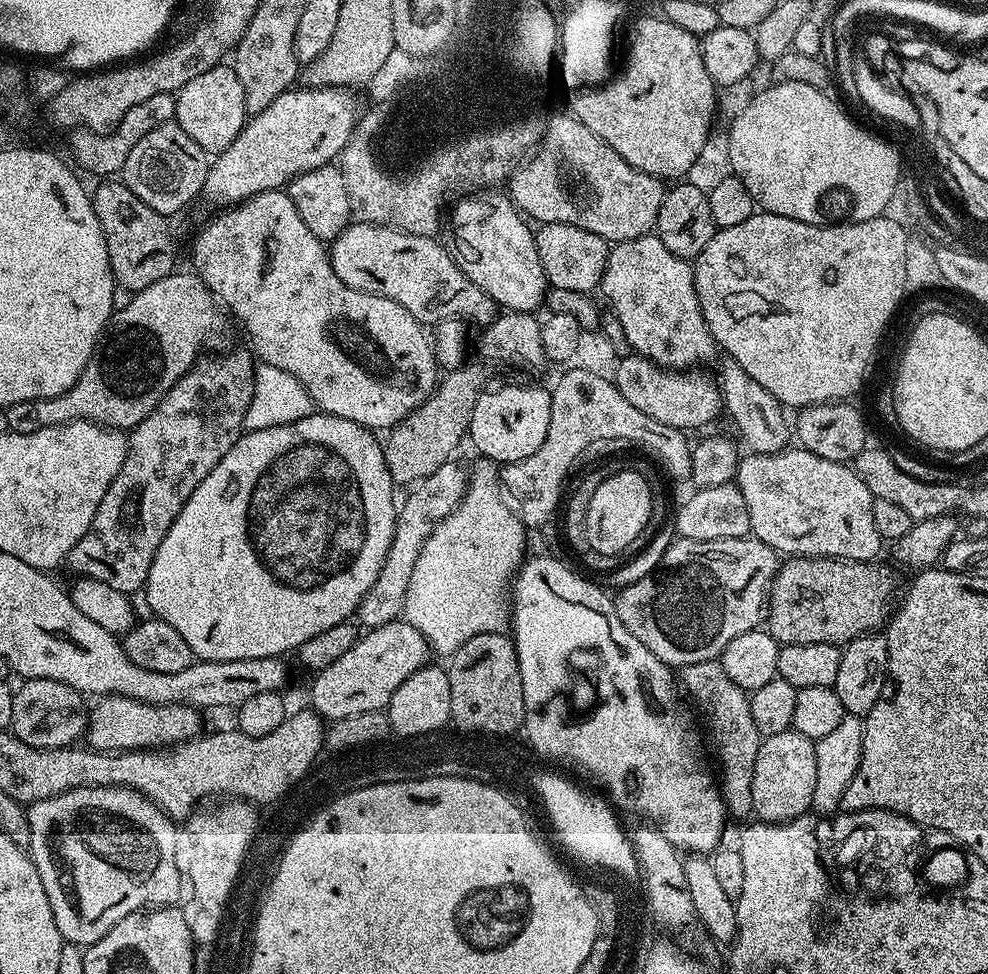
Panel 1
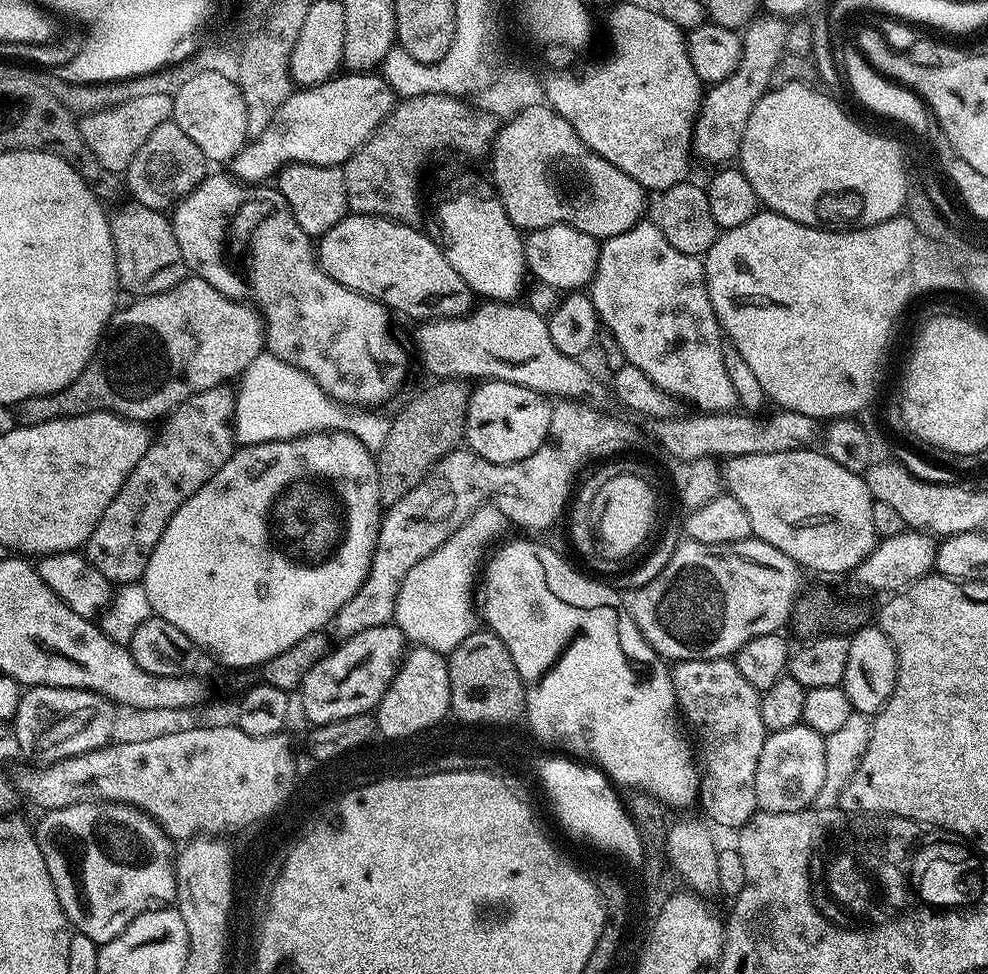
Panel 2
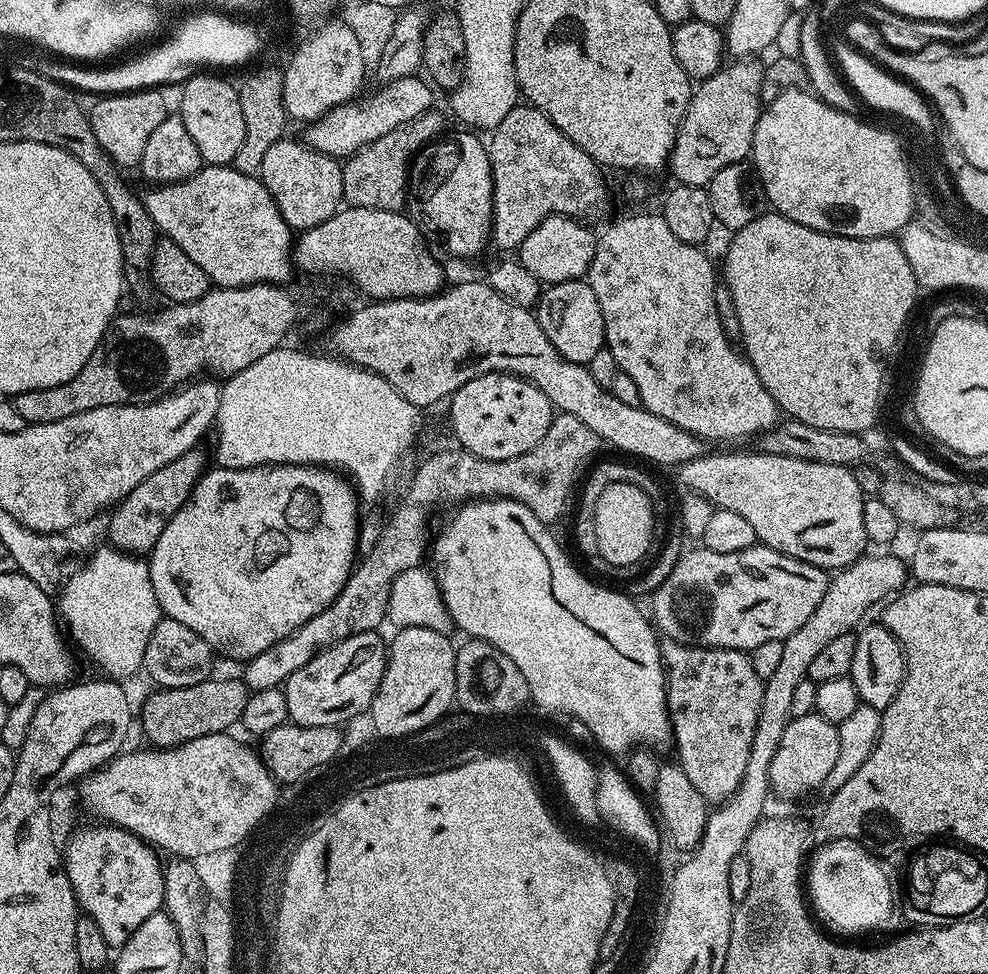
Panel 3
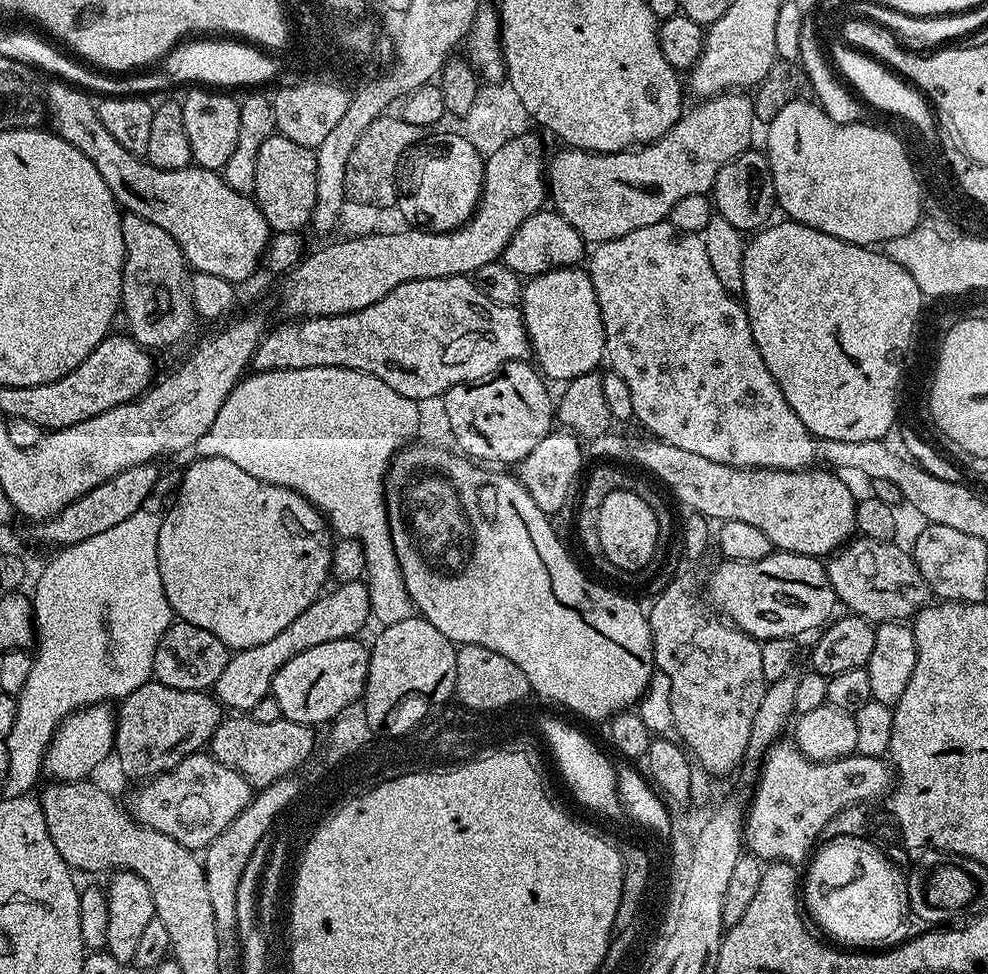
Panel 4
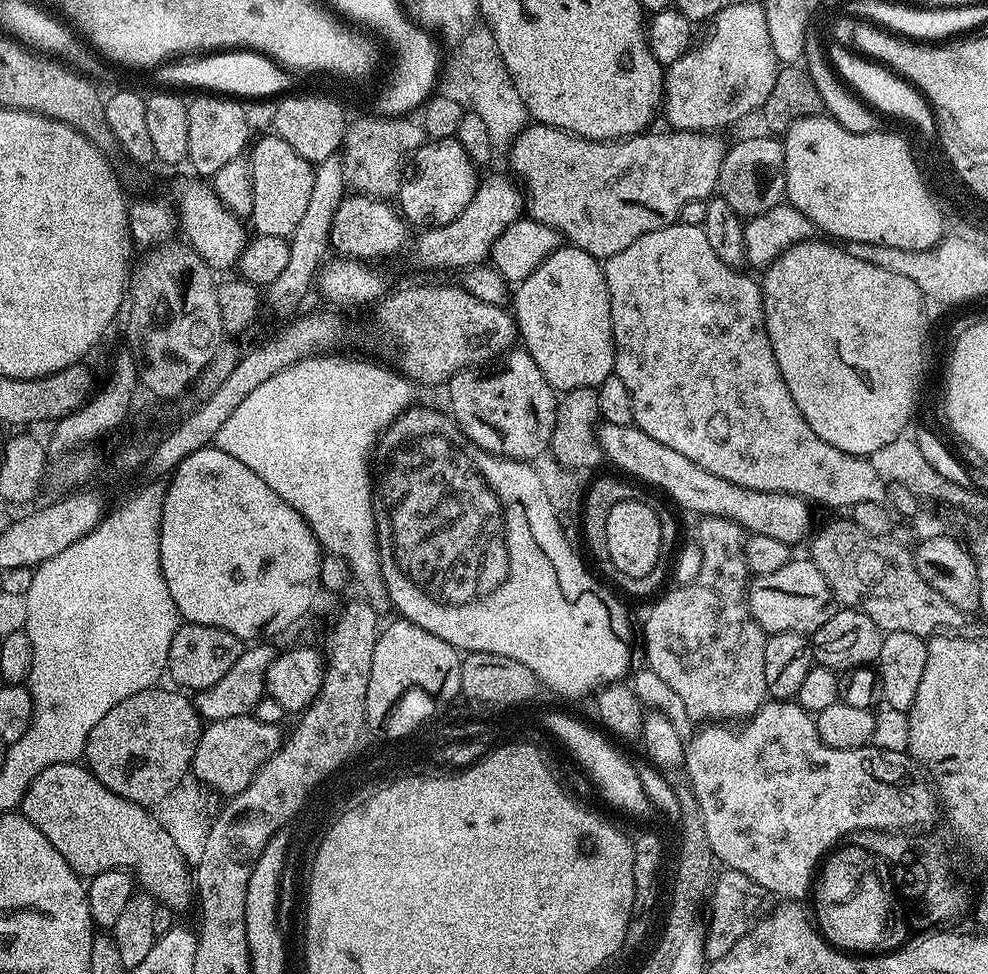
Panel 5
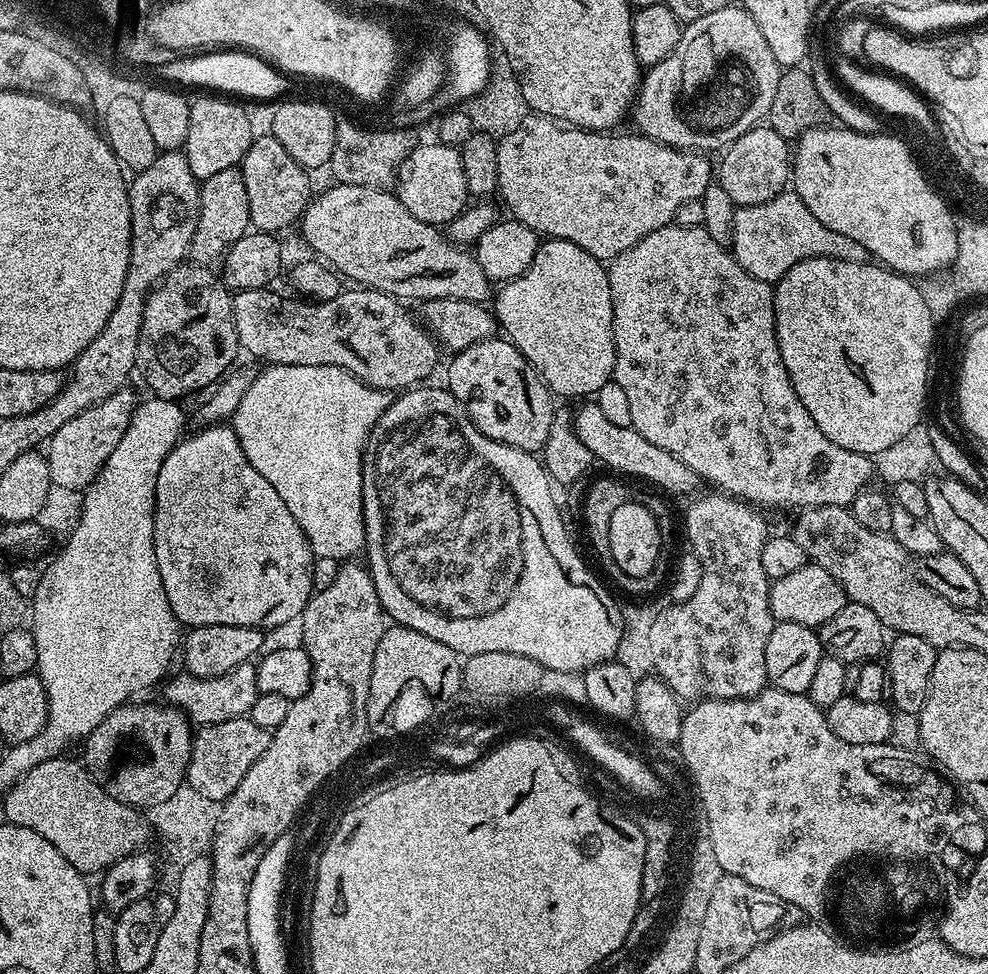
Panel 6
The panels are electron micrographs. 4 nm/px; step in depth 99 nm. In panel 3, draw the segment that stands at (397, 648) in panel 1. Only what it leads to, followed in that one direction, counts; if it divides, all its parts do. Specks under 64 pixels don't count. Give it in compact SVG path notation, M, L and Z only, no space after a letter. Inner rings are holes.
M379 631L354 634L318 653L302 670L294 670L282 687L289 721L298 726L341 725L371 708L388 661L388 644Z

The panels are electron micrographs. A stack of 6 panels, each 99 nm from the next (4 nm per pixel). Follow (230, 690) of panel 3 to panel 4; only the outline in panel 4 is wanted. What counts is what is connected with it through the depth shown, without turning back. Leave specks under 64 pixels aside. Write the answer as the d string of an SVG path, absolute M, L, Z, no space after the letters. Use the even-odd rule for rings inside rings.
M153 678L119 701L116 712L115 759L120 759L120 768L126 775L133 776L136 782L147 782L154 776L174 770L178 762L182 762L190 754L201 751L211 741L214 730L218 730L221 719L222 705L215 695L207 691L178 690Z

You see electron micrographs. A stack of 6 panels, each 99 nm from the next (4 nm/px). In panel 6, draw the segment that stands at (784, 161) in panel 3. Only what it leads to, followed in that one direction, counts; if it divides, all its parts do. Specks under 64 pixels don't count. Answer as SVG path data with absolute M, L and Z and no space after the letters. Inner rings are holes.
M843 126L832 127L811 128L802 133L794 144L790 176L796 195L810 206L810 214L814 214L822 226L830 226L830 230L838 230L838 234L846 234L846 238L862 242L862 246L866 246L866 250L870 250L872 257L883 267L891 268L901 276L928 278L940 274L944 267L947 269L954 261L958 243L950 230L947 211L940 208L939 202L932 197L930 186L925 185L925 178L919 176L914 162L908 160L907 147L885 134L868 135L852 132Z

